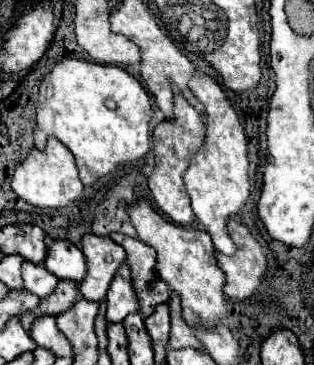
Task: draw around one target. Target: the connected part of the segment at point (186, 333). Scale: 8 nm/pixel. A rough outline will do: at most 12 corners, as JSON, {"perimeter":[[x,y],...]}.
{"perimeter":[[171,291],[169,347],[203,349],[181,317],[181,301]]}

